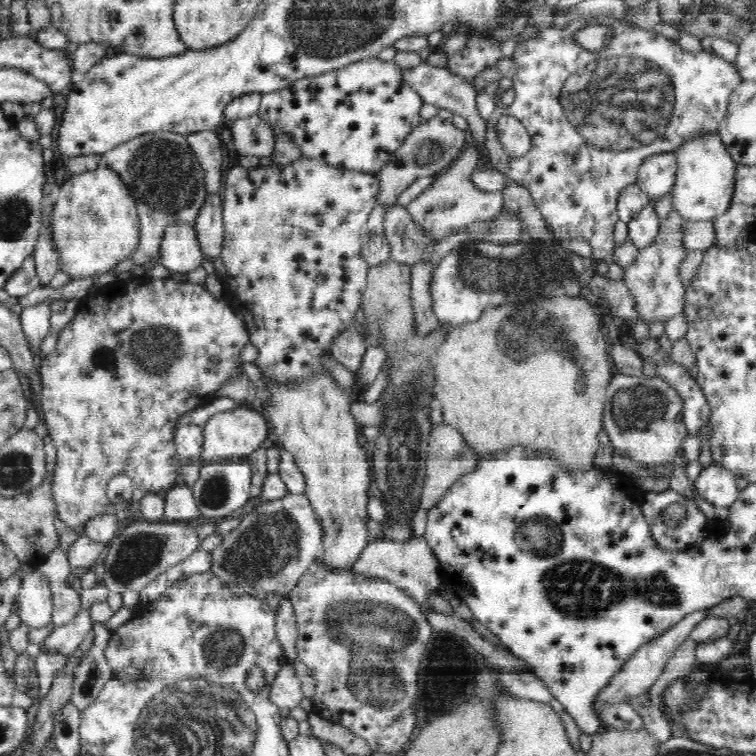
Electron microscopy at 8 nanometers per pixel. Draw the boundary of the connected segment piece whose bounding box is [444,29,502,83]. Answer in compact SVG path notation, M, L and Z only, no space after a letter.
M469 29L466 35L467 43L462 50L451 55L444 52L444 56L447 58L447 68L452 73L472 83L480 71L497 64L502 58L502 50L500 43L492 36L484 37Z

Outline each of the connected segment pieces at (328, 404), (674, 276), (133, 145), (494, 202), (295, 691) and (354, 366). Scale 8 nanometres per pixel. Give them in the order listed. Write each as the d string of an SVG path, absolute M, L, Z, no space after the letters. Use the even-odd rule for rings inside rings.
M320 377L319 380L315 382L315 384L302 386L302 388L298 389L274 389L272 388L272 385L268 385L268 378L265 378L265 380L267 389L270 391L270 399L268 401L268 405L263 406L264 412L268 414L268 420L270 420L270 424L274 426L274 432L276 432L276 436L278 436L278 446L281 446L294 455L296 464L298 465L302 475L304 475L304 494L306 497L308 497L308 500L312 505L312 510L314 513L316 513L316 518L320 521L320 526L322 529L323 562L335 570L351 568L352 565L358 562L363 550L366 549L366 546L369 544L368 532L366 532L366 524L364 524L364 520L366 520L366 516L368 516L368 514L366 514L366 502L368 502L370 468L372 468L372 466L370 466L370 462L368 462L368 458L366 458L365 448L358 444L357 435L361 430L358 428L358 426L356 426L354 415L352 415L352 409L350 409L350 404L352 404L352 400L350 400L351 392L336 384L333 377Z
M673 208L669 212L666 219L662 220L660 232L652 244L638 249L636 260L632 264L626 266L624 269L623 281L629 288L631 296L633 297L634 306L636 308L636 316L647 320L648 324L653 320L662 320L667 322L670 318L674 318L679 312L683 312L684 306L686 306L686 286L682 284L677 270L679 264L683 261L685 254L688 252L682 244L682 226L684 226L685 220L680 217L678 212Z
M146 133L104 154L103 163L115 171L128 187L137 205L140 237L136 252L130 256L138 266L159 254L164 232L175 223L195 227L195 221L208 198L205 173L187 137L178 133Z
M476 143L467 145L461 156L452 164L452 168L445 174L434 177L433 184L414 198L406 210L412 216L412 221L424 229L431 244L436 244L440 239L464 230L472 222L492 222L498 215L502 215L504 198L502 194L485 193L476 188L472 182L472 172L480 166L481 155Z
M288 662L282 664L279 674L276 676L270 690L270 699L280 709L292 709L300 707L304 699L302 695L302 680L295 674L295 669Z
M358 331L344 332L334 344L336 360L347 370L356 374L362 370L363 358L367 352L368 342Z

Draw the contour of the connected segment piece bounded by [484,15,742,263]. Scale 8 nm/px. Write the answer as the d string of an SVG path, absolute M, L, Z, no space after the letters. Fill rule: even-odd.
M592 15L588 18L578 18L578 20L573 19L564 30L551 26L545 28L540 31L537 36L534 36L534 38L519 41L516 44L513 52L513 61L517 66L516 73L512 77L512 87L515 92L515 98L512 104L508 106L499 104L495 108L493 115L487 120L486 142L484 142L484 147L486 147L487 152L485 155L487 156L486 162L498 173L501 173L506 178L509 178L510 181L516 183L516 185L529 191L536 207L540 209L546 223L550 226L551 232L561 237L563 241L581 238L586 239L591 246L592 252L590 260L593 263L596 261L610 262L613 249L615 248L615 224L620 220L619 212L617 211L619 198L628 186L637 184L639 168L642 166L642 162L650 157L655 157L658 154L673 154L676 156L678 150L680 150L688 140L694 140L694 138L698 138L698 136L710 136L710 134L716 134L721 122L724 121L724 116L728 114L730 98L732 98L732 94L734 94L735 90L740 85L740 82L742 82L740 76L737 76L736 68L733 68L732 62L727 62L722 59L722 57L716 55L716 53L710 52L703 47L697 54L689 53L682 49L675 41L660 34L656 34L654 31L630 24L626 20L615 18L613 15ZM591 24L610 26L613 32L613 37L608 46L595 53L584 49L580 44L576 43L572 37L576 34L577 30ZM504 115L512 115L518 118L524 127L526 127L528 134L530 134L531 147L525 156L520 158L510 157L504 150L502 143L499 141L496 132L496 123L500 120L500 117ZM583 143L588 145L591 158L590 166L586 168L586 162L584 162L584 164L580 166L580 168L584 168L584 172L580 172L578 168L574 168L574 164L576 164L578 158L566 157L568 156L568 152L571 152Z

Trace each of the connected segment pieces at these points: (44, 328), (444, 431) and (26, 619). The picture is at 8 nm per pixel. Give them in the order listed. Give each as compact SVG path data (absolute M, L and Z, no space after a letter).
M44 301L36 306L23 308L20 318L21 327L29 343L31 350L37 354L40 344L50 330L50 304L52 302Z
M444 422L434 426L429 439L426 478L419 507L426 510L432 508L454 482L462 475L472 472L479 462L476 451L468 446L456 429Z
M38 571L25 574L16 597L21 622L30 627L43 627L51 623L53 594L48 578Z

